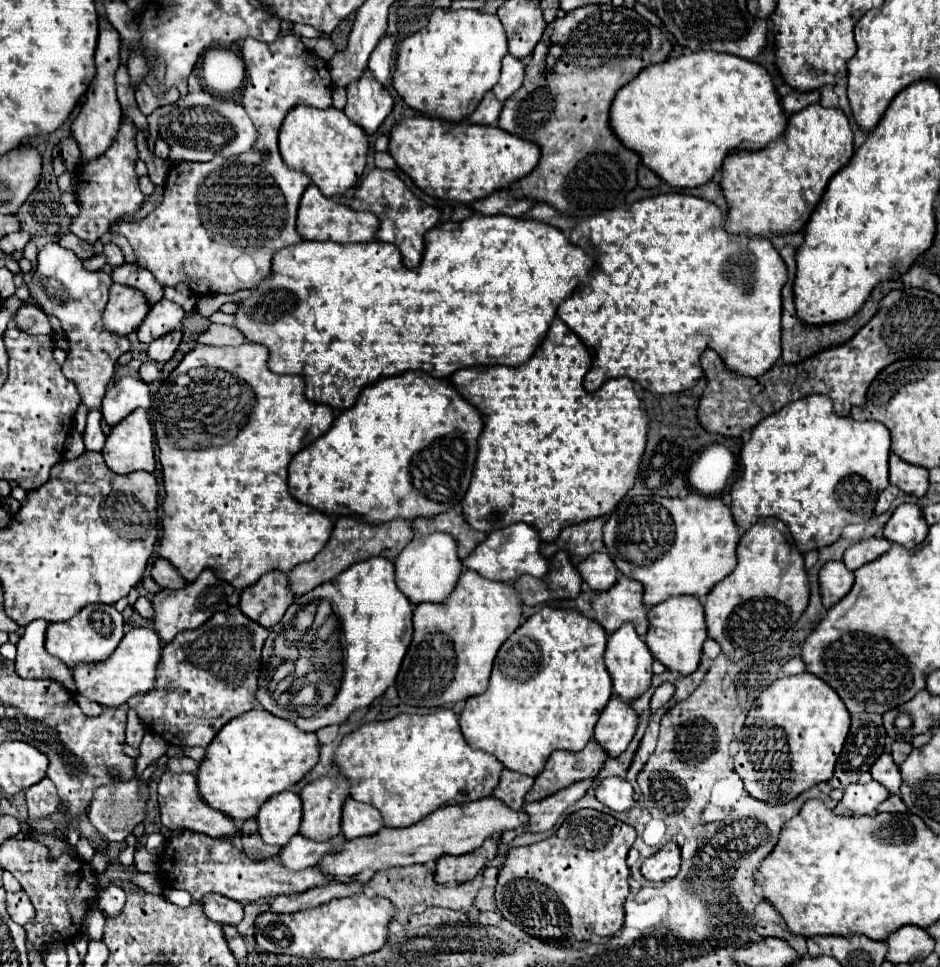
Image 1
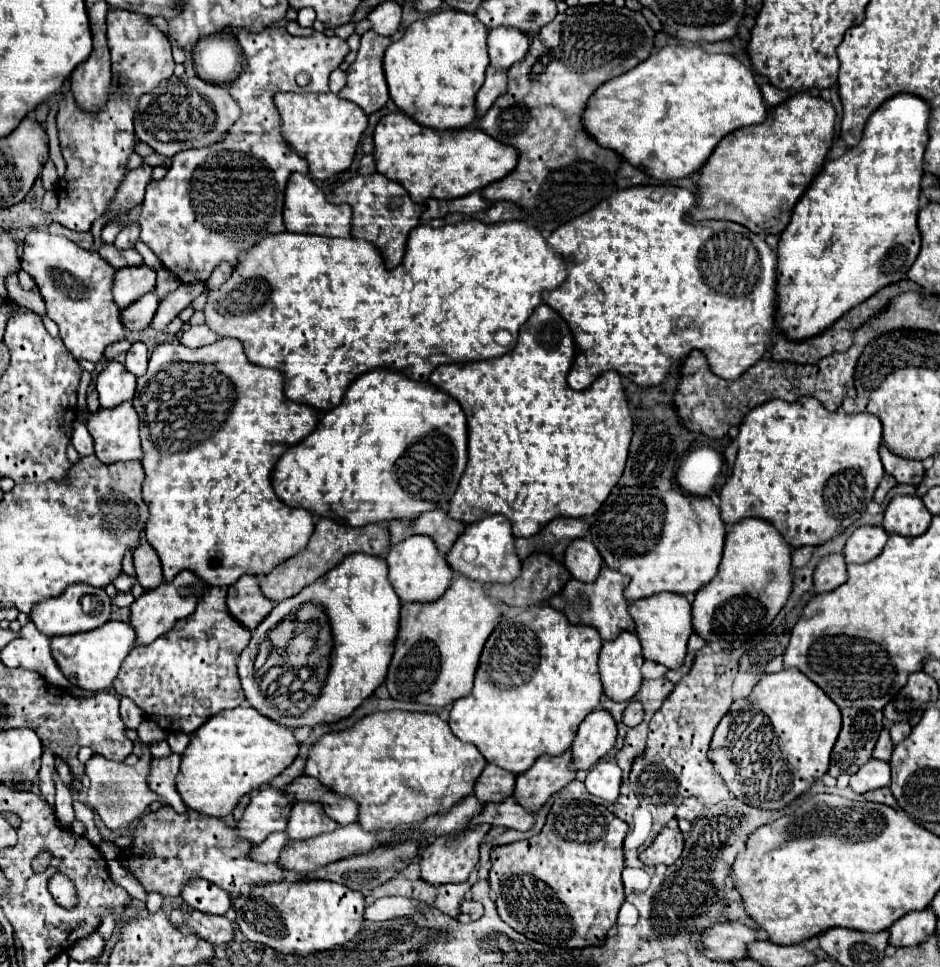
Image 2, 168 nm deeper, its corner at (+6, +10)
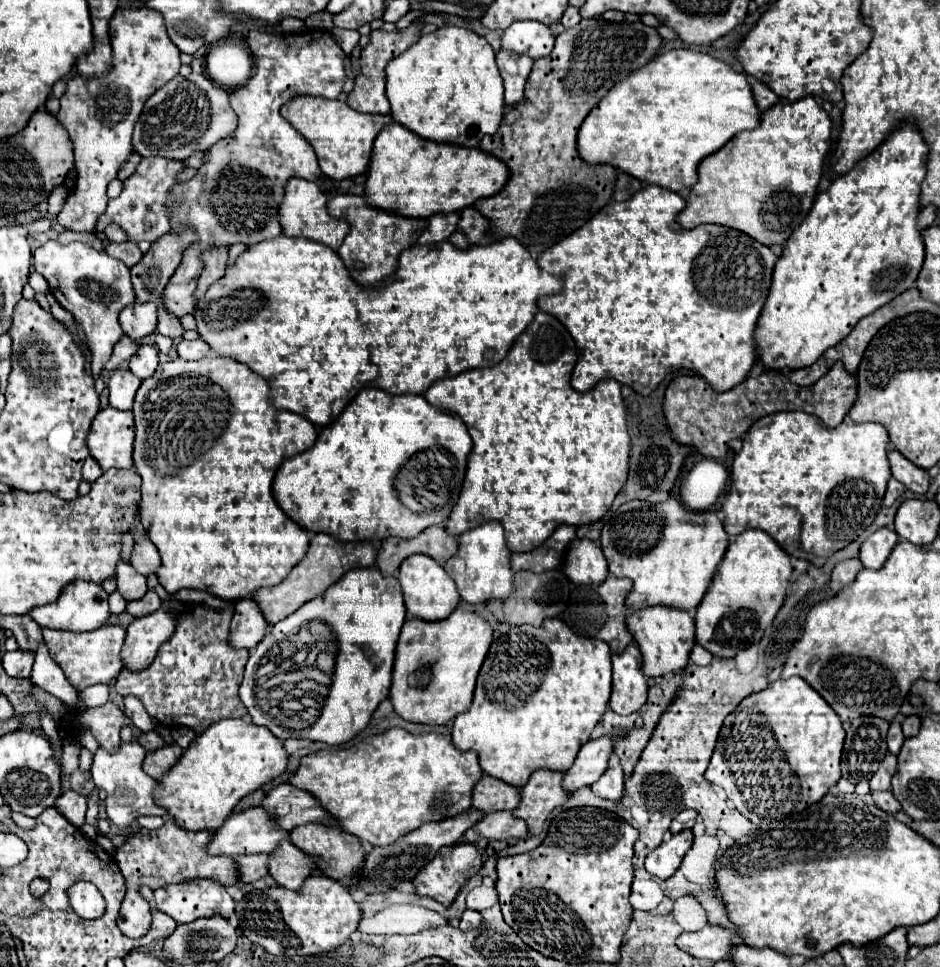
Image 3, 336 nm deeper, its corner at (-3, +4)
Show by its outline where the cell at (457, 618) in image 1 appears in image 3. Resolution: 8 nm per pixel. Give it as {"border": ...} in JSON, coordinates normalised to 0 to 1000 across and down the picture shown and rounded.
{"border":[[[485,630],[477,640],[462,642],[462,644],[447,642],[447,640],[434,640],[426,653],[426,661],[421,667],[417,710],[415,710],[415,719],[413,719],[413,723],[419,729],[419,735],[428,744],[438,746],[438,748],[449,748],[449,750],[474,750],[485,739],[494,737],[502,727],[506,698],[521,671],[523,657],[526,657],[526,653],[523,653],[521,644],[517,644],[504,632]]]}

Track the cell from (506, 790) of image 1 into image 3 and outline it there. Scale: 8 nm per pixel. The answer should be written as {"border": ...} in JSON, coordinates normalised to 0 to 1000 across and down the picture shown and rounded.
{"border":[[[513,801],[502,818],[502,835],[523,841],[523,839],[545,839],[553,830],[553,818],[532,806]]]}

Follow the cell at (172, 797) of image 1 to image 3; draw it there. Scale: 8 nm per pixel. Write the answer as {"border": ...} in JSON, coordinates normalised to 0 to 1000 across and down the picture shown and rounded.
{"border":[[[187,768],[172,772],[170,777],[160,777],[157,785],[153,785],[153,797],[157,797],[157,801],[168,808],[191,785],[191,781],[194,781],[194,775]]]}

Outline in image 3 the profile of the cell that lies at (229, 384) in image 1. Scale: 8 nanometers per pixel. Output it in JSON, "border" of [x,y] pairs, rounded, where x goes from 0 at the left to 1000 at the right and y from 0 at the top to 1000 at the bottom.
{"border":[[[217,369],[213,373],[183,371],[183,373],[168,377],[164,388],[151,394],[151,398],[145,406],[145,413],[143,413],[140,427],[143,427],[143,442],[145,442],[140,475],[143,475],[145,489],[151,493],[149,539],[153,543],[155,553],[160,555],[160,559],[166,564],[166,568],[170,572],[172,582],[166,590],[170,605],[179,613],[187,613],[191,609],[215,609],[238,622],[253,622],[253,619],[266,617],[277,607],[287,607],[287,605],[300,603],[300,599],[304,599],[309,588],[323,576],[330,553],[326,547],[311,541],[311,537],[306,537],[298,524],[294,524],[294,518],[289,514],[289,495],[291,495],[294,485],[300,481],[300,477],[332,462],[332,458],[336,456],[336,450],[338,450],[336,442],[321,429],[291,423],[285,413],[285,396],[277,388],[268,386],[262,377],[257,377],[249,371],[240,371],[240,369]]]}

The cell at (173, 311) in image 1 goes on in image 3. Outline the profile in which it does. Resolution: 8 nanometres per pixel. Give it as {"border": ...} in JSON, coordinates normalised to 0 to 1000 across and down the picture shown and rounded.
{"border":[[[140,313],[128,322],[126,332],[132,344],[140,351],[151,351],[166,340],[166,315],[164,313]]]}

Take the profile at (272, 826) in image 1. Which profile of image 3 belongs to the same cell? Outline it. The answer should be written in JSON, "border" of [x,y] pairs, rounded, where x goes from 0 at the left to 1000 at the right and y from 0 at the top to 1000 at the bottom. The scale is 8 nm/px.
{"border":[[[270,835],[270,837],[262,837],[255,841],[247,841],[240,849],[238,855],[232,855],[228,859],[228,868],[221,872],[221,880],[223,884],[270,884],[270,882],[287,882],[300,868],[306,868],[306,859],[298,857],[294,853],[294,849],[289,847],[289,843],[285,843],[285,839],[281,839],[279,835]]]}

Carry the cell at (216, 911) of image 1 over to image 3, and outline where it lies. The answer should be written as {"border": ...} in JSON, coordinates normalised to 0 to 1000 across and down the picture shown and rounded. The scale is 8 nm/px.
{"border":[[[209,909],[209,911],[170,917],[164,921],[164,930],[166,930],[168,940],[172,944],[181,946],[187,954],[202,954],[204,950],[226,948],[226,946],[234,946],[234,948],[243,950],[249,944],[249,930],[240,923],[238,915],[234,915],[230,911],[221,911],[221,909]]]}

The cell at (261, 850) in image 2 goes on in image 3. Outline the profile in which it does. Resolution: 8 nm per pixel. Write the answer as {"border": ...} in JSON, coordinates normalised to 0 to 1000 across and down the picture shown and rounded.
{"border":[[[285,882],[255,884],[255,886],[249,886],[249,892],[253,897],[253,907],[255,907],[257,913],[270,913],[277,907],[285,905],[285,899],[283,899]]]}

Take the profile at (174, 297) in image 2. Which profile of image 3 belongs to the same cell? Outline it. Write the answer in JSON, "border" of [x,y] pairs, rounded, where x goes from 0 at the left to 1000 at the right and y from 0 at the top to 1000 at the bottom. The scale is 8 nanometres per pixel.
{"border":[[[226,255],[226,260],[219,260],[219,262],[215,264],[215,268],[217,268],[217,278],[215,278],[213,289],[211,289],[209,309],[215,309],[217,301],[238,284],[240,270],[243,270],[243,257],[245,257],[245,255]]]}

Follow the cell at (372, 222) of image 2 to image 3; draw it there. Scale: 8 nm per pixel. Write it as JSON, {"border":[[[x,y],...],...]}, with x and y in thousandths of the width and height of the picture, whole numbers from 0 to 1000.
{"border":[[[360,202],[360,204],[351,206],[349,220],[357,226],[368,226],[372,233],[372,239],[357,262],[370,276],[374,289],[387,297],[400,295],[409,286],[413,286],[423,274],[426,260],[443,253],[443,247],[445,247],[445,229],[443,226],[396,216],[389,212],[387,204],[381,204],[381,202]]]}

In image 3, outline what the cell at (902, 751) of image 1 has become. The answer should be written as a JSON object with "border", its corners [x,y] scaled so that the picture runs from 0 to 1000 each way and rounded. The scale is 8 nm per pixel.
{"border":[[[974,739],[964,741],[964,744],[960,746],[960,754],[962,754],[962,760],[964,760],[964,762],[974,760],[977,754],[979,754],[979,741],[974,741]]]}

